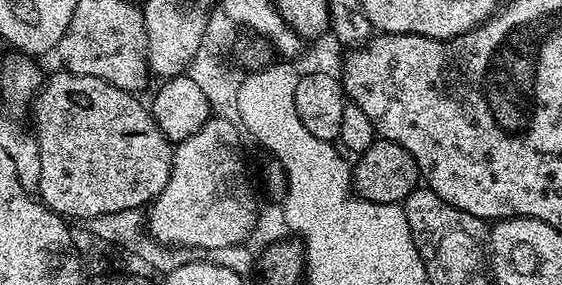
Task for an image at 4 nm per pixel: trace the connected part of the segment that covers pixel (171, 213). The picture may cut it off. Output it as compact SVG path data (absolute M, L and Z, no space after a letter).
M213 116L193 136L175 145L170 180L146 214L146 230L153 239L196 252L249 241L248 233L258 226L258 209L239 133L229 117Z

